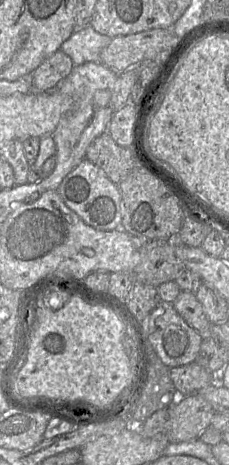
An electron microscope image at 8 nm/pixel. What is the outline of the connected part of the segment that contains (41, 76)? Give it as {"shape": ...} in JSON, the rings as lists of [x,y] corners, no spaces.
{"shape":[[[61,50],[56,51],[32,72],[33,90],[37,92],[53,90],[60,81],[69,76],[74,66],[68,55]]]}

